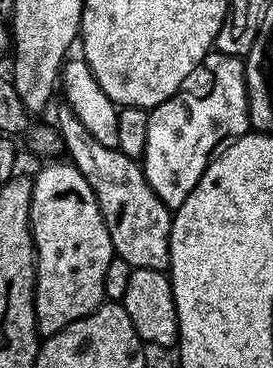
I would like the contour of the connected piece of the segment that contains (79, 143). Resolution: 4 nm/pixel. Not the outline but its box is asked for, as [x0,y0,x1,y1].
[56,106,172,272]

